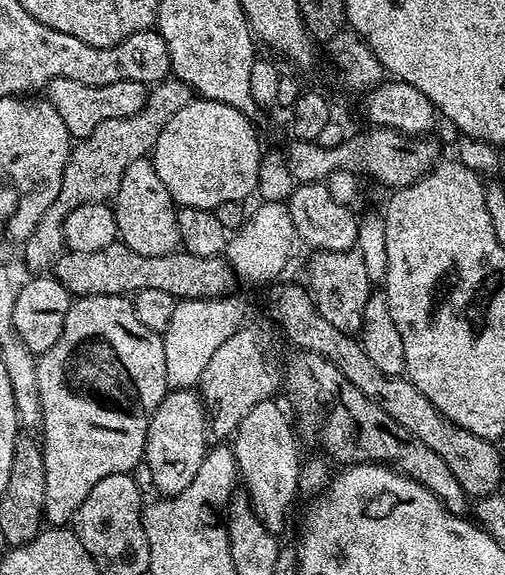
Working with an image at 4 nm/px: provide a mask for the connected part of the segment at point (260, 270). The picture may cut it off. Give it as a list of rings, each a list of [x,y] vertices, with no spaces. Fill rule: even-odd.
[[[263,201],[257,205],[253,212],[251,209],[244,225],[231,233],[226,259],[234,266],[241,281],[249,280],[252,284],[267,285],[275,281],[279,277],[276,275],[287,266],[288,259],[292,256],[292,247],[298,244],[298,237],[294,230],[294,218],[290,218],[290,210],[285,201]]]

